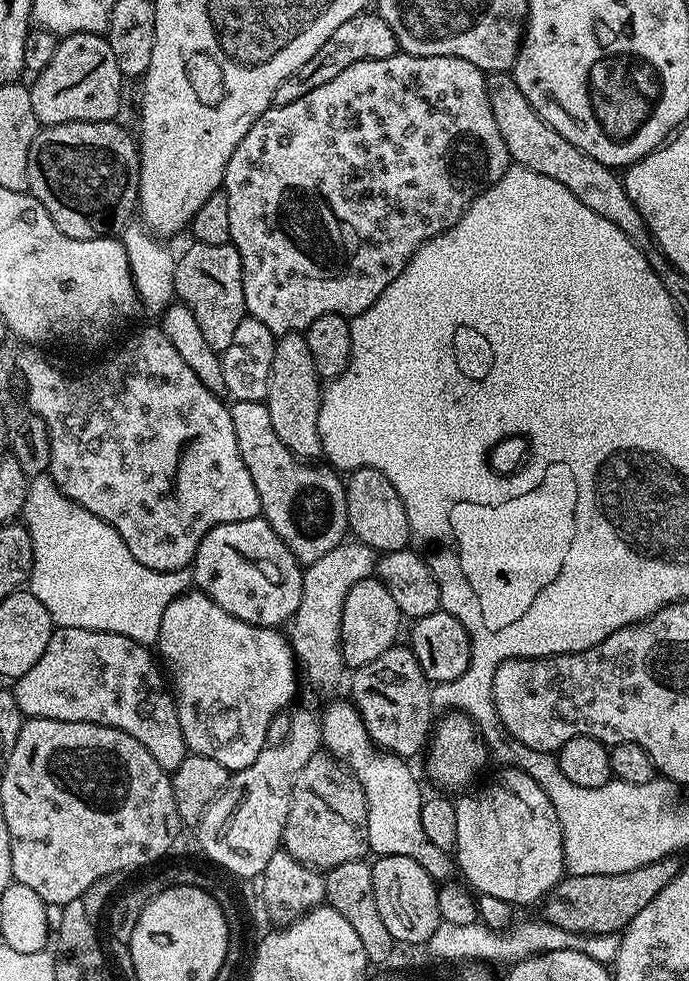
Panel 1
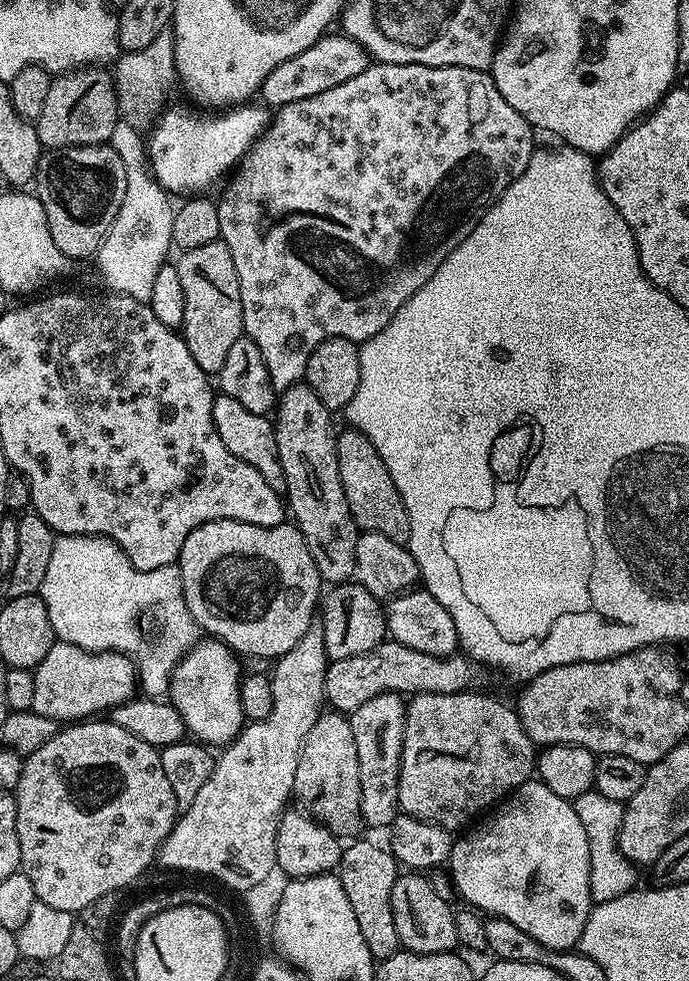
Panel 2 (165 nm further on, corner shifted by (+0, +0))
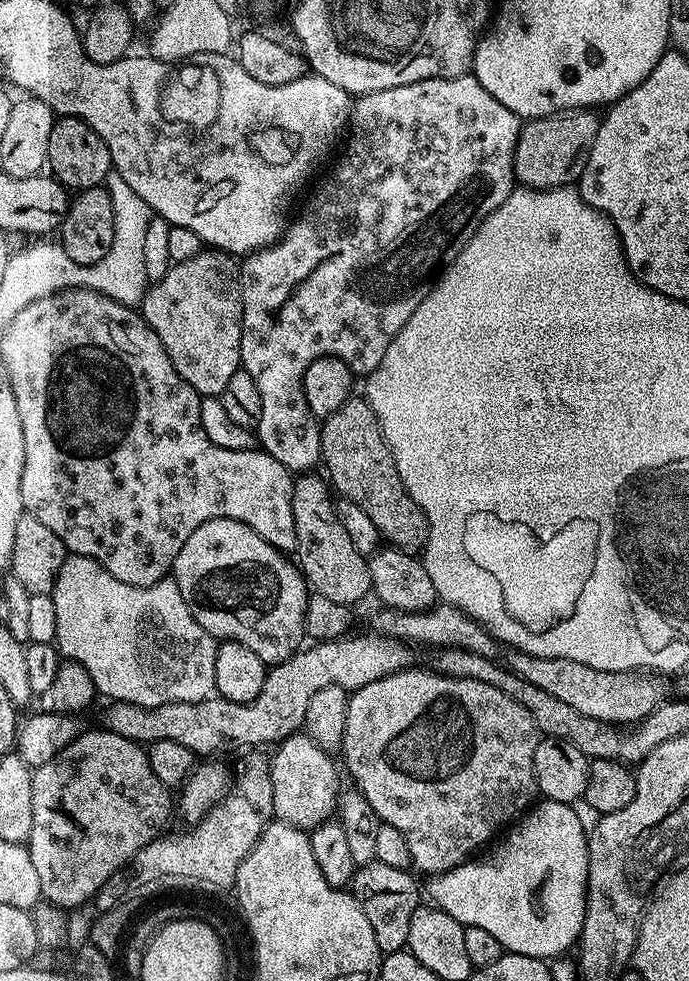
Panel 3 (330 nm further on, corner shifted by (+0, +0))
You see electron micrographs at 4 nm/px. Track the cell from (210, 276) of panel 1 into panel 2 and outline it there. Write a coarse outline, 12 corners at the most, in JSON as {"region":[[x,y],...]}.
{"region":[[221,239],[180,252],[184,341],[218,374],[244,335]]}

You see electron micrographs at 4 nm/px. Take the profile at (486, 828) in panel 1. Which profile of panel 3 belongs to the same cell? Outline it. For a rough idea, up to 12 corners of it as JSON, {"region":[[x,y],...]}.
{"region":[[533,803],[427,899],[508,954],[579,941],[588,833]]}

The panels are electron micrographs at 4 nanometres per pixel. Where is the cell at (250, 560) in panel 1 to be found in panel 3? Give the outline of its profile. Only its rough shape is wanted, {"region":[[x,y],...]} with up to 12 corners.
{"region":[[218,518],[171,575],[217,641],[265,665],[306,640],[303,571]]}

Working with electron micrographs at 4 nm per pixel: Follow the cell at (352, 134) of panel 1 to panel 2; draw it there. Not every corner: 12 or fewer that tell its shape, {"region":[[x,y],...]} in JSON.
{"region":[[487,71],[275,109],[216,209],[277,394],[526,170]]}

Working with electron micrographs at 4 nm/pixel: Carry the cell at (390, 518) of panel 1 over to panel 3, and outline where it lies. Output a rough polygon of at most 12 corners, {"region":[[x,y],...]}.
{"region":[[367,399],[320,424],[331,487],[401,552],[423,553],[410,498]]}

